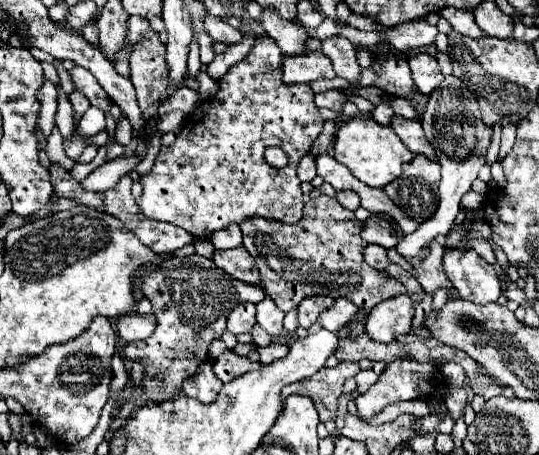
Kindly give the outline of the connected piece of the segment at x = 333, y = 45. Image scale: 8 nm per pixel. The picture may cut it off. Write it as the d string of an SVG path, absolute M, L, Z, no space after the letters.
M332 36L322 42L322 54L332 60L336 76L346 78L348 82L356 82L360 78L360 66L356 62L356 48L350 40L342 36Z

